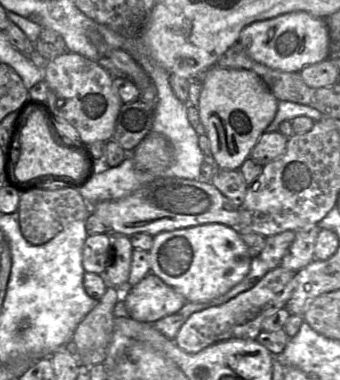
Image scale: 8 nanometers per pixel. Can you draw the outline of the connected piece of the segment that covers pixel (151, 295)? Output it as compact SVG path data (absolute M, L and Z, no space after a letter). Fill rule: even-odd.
M153 273L131 286L124 299L128 316L141 322L156 322L176 313L186 303L181 293Z

